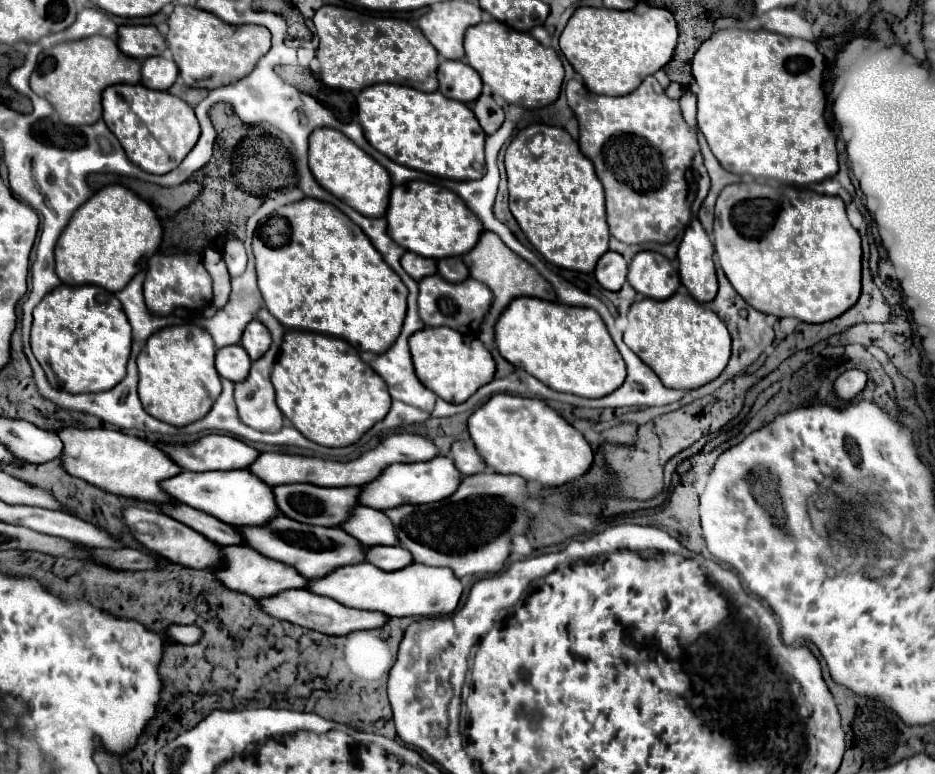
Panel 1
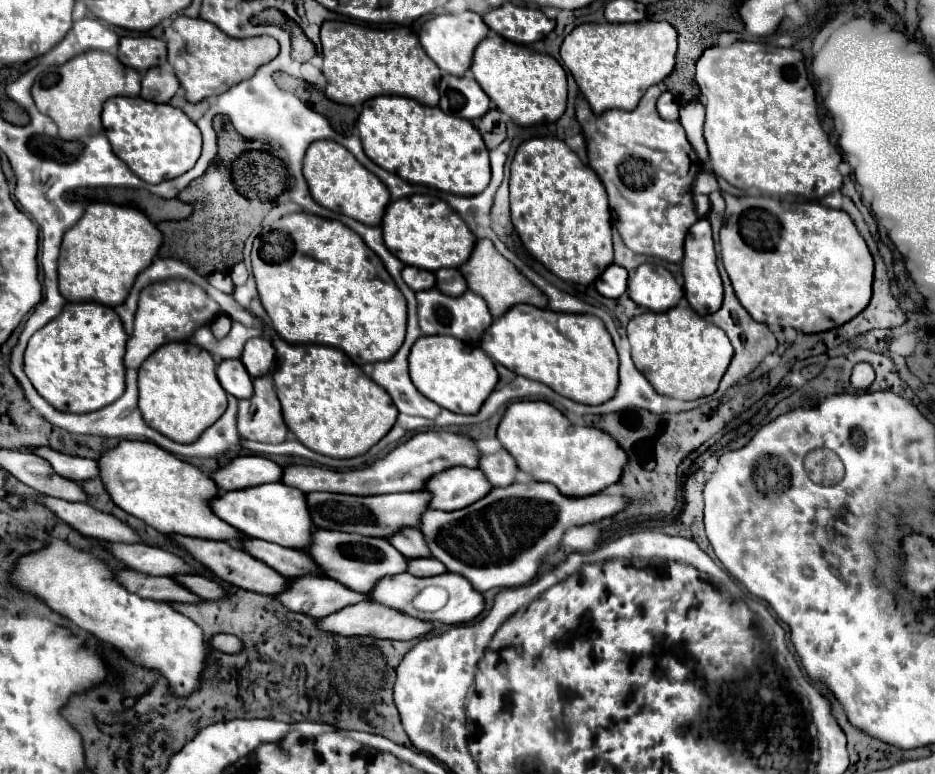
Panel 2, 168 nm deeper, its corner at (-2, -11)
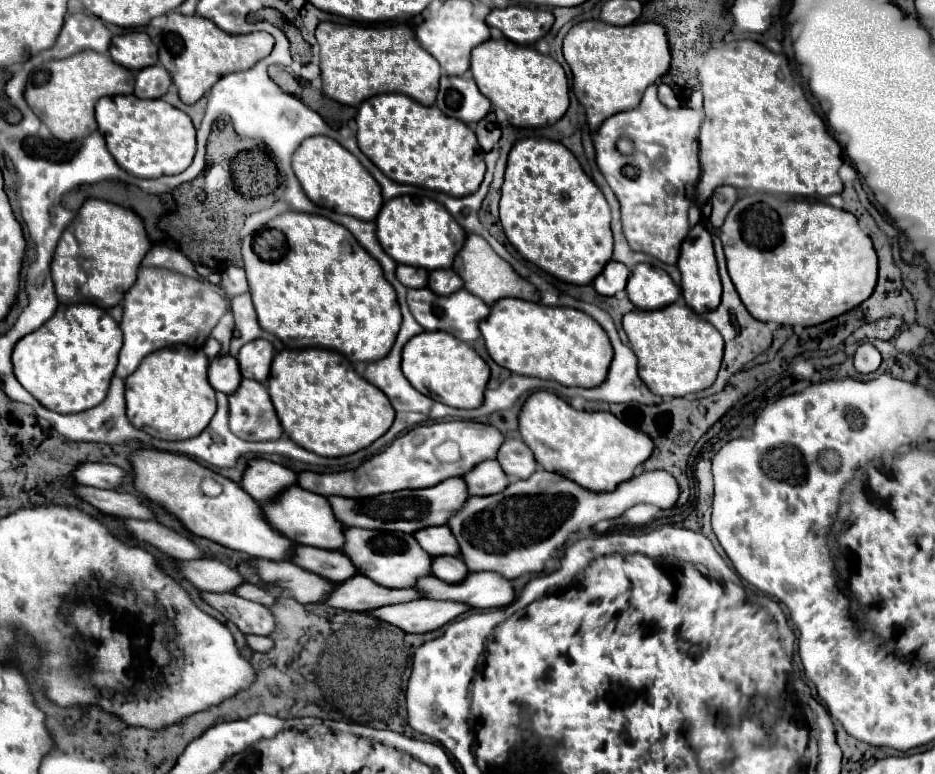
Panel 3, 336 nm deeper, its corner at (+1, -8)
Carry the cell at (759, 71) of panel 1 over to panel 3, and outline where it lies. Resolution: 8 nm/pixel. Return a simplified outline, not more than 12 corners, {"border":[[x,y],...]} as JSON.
{"border":[[785,54],[699,70],[697,202],[721,184],[821,200],[841,146]]}

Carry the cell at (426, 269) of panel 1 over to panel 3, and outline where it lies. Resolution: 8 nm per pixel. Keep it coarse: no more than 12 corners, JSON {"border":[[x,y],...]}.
{"border":[[397,266],[397,278],[407,288],[425,288],[425,268]]}

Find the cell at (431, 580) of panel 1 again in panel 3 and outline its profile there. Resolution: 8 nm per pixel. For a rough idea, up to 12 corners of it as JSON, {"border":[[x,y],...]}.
{"border":[[469,572],[461,584],[433,576],[417,592],[463,602],[473,610],[507,606],[513,582],[495,572]]}

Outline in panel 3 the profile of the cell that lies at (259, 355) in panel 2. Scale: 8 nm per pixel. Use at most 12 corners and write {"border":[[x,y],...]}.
{"border":[[269,340],[247,342],[239,350],[243,378],[265,382],[273,360]]}

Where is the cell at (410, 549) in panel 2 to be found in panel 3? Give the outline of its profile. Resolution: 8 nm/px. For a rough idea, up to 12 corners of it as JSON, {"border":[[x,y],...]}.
{"border":[[429,526],[413,538],[431,556],[457,556],[447,526]]}

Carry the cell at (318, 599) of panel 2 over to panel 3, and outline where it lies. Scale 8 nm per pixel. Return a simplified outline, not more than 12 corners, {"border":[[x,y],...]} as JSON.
{"border":[[367,576],[335,584],[325,606],[363,612],[419,598]]}

